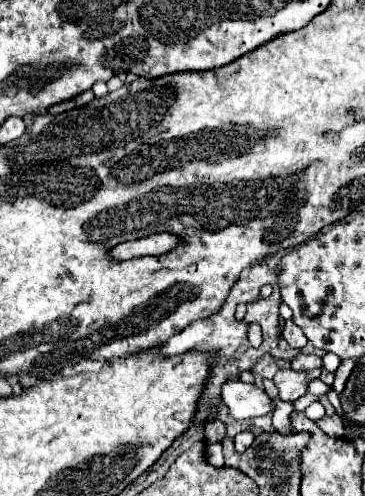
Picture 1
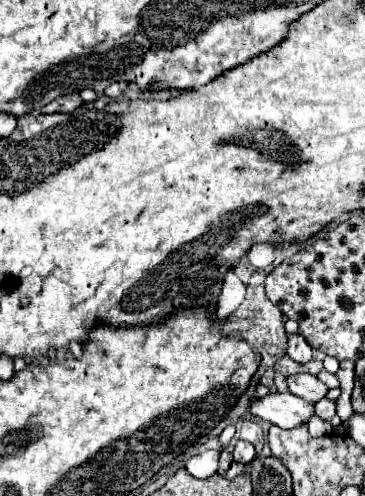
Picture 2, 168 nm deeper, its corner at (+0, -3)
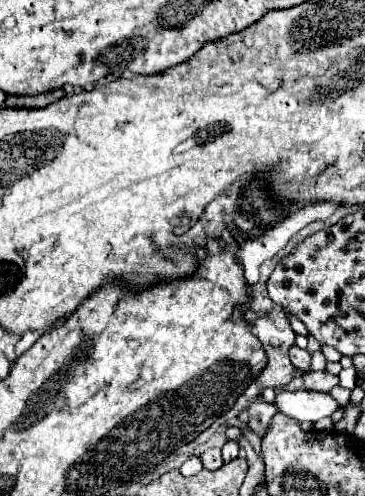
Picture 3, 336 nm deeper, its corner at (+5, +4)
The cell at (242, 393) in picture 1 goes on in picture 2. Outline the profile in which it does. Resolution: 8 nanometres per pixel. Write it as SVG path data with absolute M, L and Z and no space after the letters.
M290 392L284 394L268 394L264 398L256 398L250 402L250 414L254 418L272 422L280 428L292 428L296 424L308 422L308 418L314 414L312 404L296 398Z

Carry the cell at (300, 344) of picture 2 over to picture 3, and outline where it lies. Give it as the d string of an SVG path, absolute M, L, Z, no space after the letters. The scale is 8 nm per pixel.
M293 345L289 355L291 355L291 363L293 363L303 375L311 371L311 355L309 355L307 351L303 351L303 349L299 349L297 345Z

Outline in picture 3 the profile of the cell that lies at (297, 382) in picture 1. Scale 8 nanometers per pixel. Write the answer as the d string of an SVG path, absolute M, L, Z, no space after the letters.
M311 371L303 375L303 379L309 391L331 391L335 385L339 385L339 377L329 371Z

